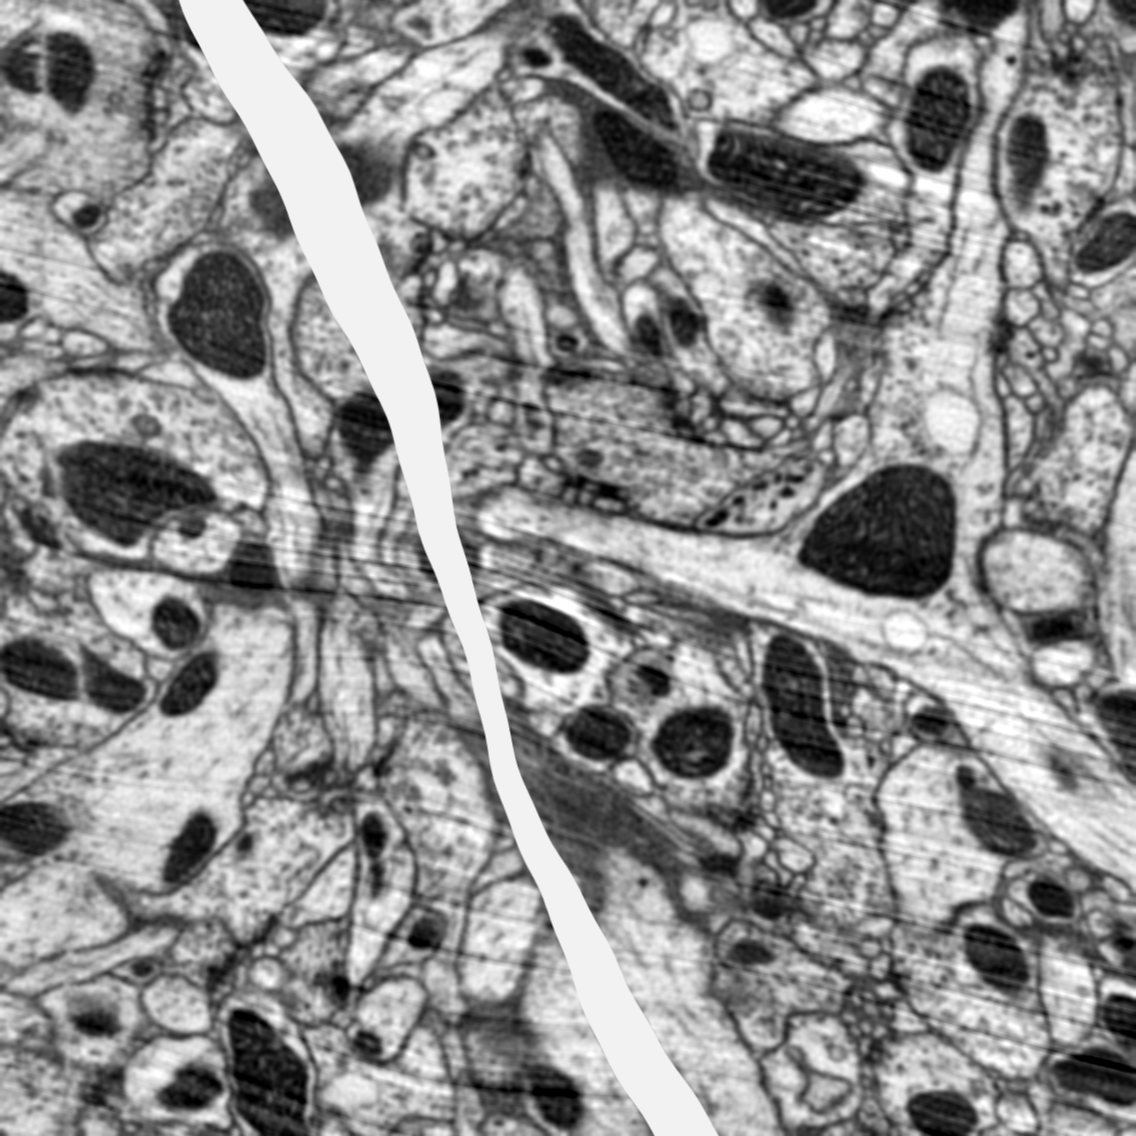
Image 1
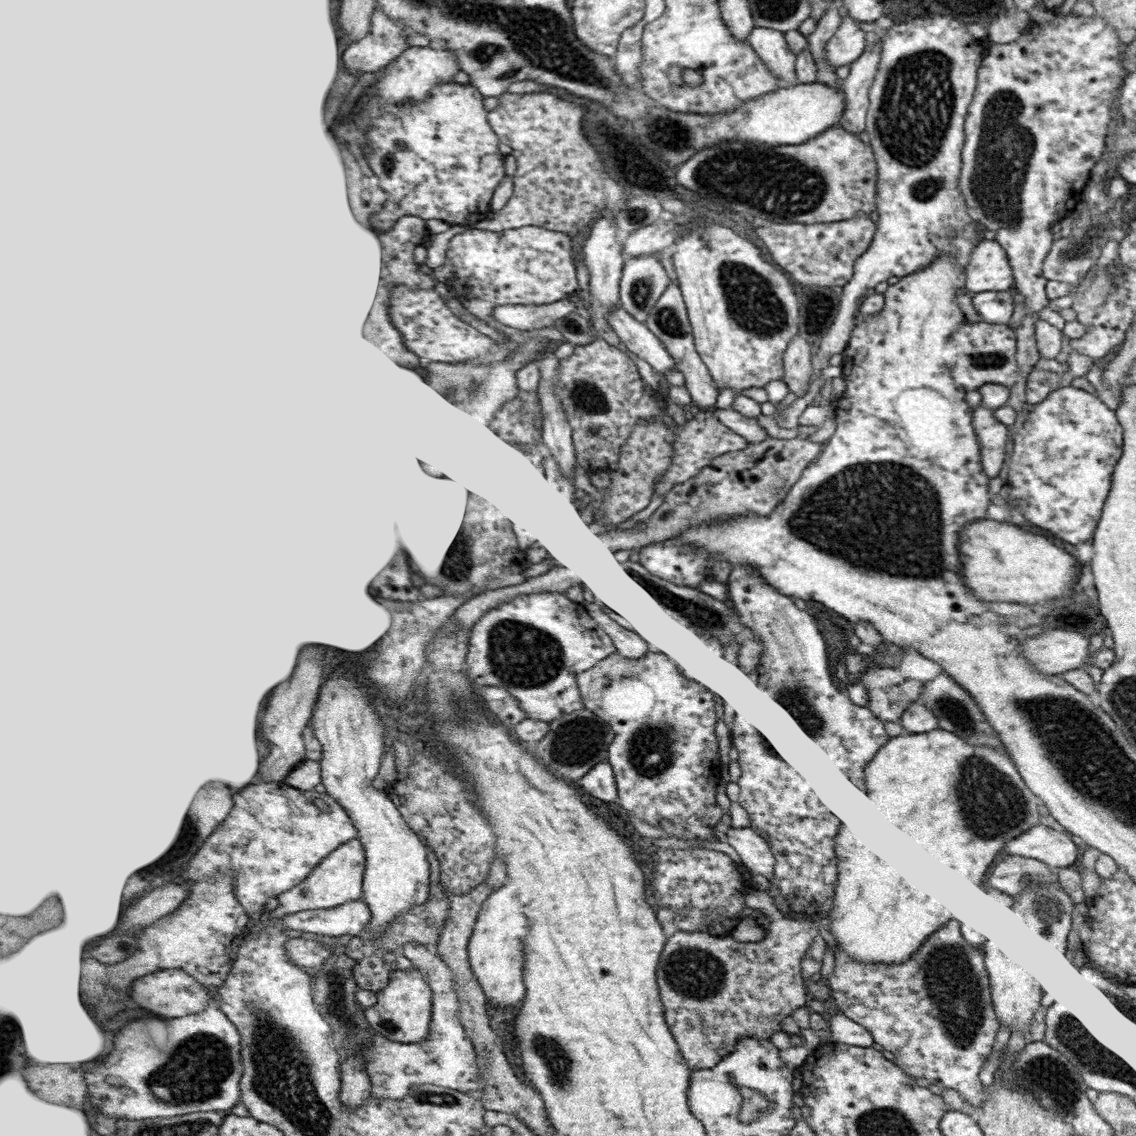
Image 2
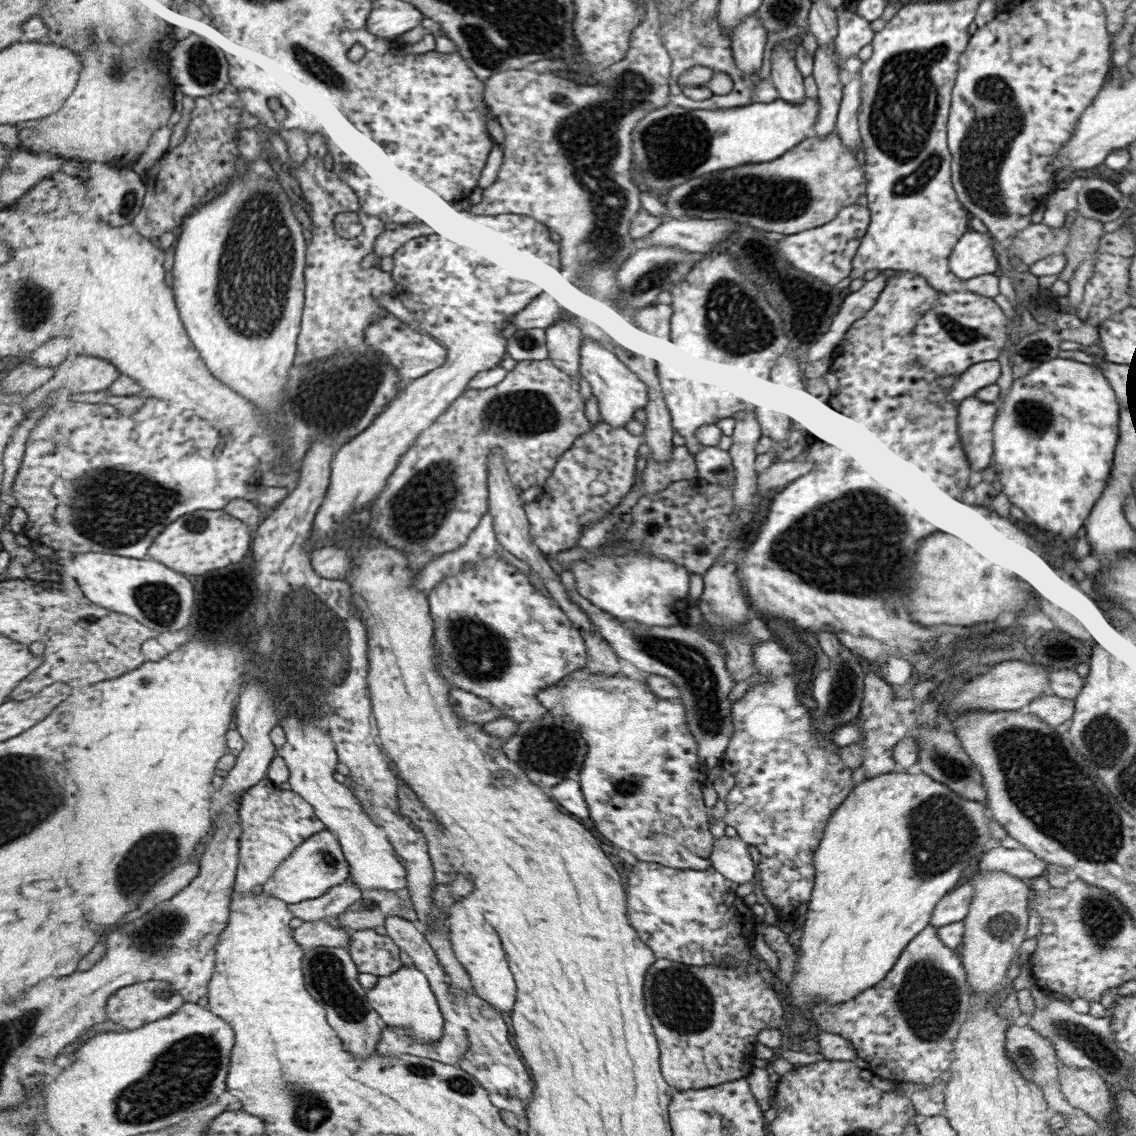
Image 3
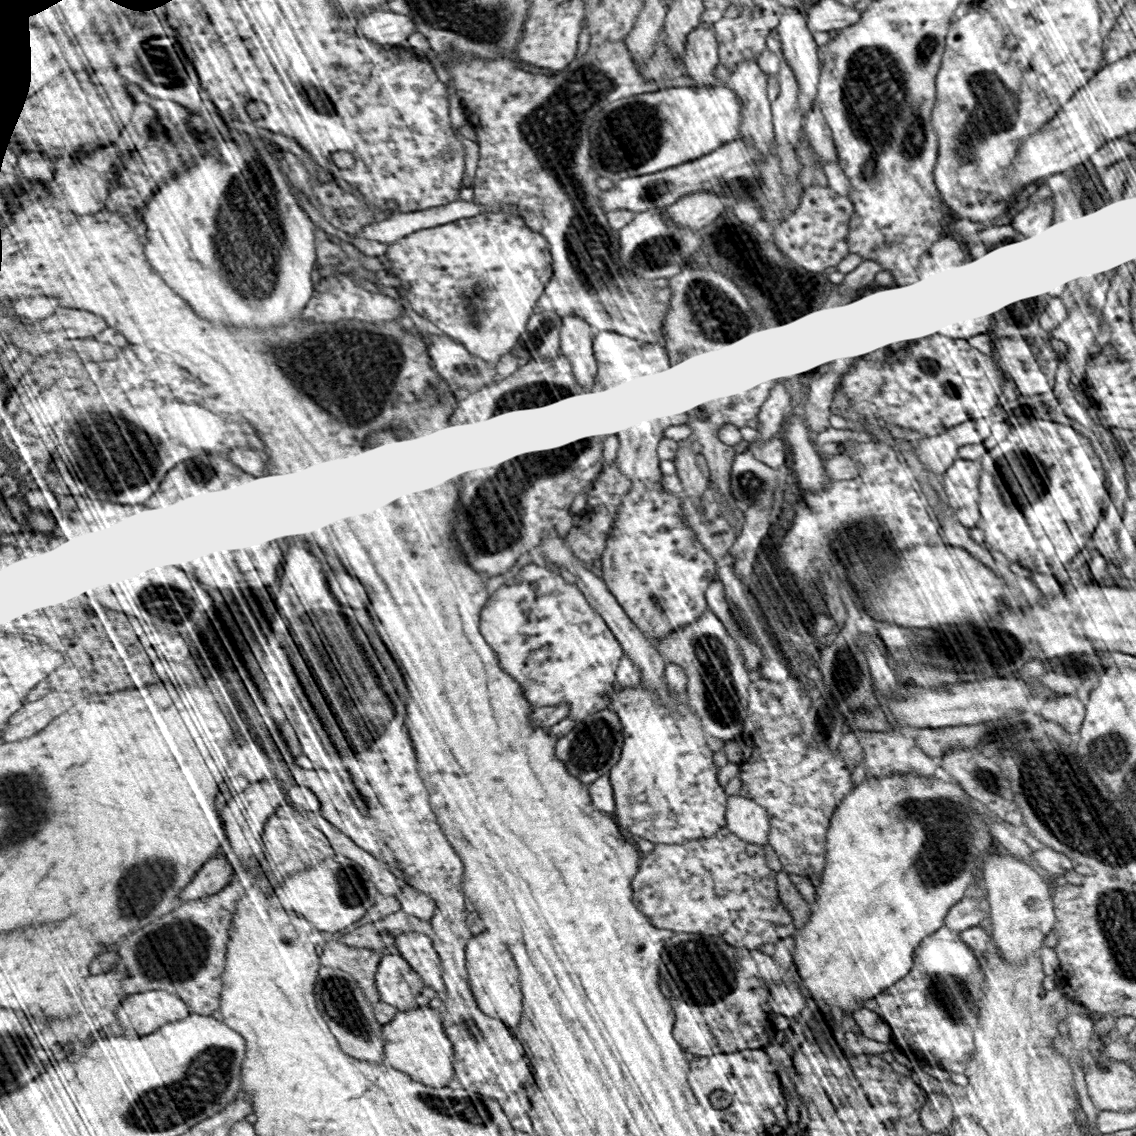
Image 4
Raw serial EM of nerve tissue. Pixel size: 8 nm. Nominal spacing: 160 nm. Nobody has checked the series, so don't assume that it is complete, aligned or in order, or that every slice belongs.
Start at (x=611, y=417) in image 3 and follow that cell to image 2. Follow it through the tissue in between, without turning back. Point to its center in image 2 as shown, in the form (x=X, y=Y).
(x=638, y=338)

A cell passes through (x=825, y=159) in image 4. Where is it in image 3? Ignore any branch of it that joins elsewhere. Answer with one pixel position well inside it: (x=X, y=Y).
(x=846, y=118)

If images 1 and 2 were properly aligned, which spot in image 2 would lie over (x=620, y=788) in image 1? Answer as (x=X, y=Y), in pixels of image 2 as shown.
(x=596, y=793)

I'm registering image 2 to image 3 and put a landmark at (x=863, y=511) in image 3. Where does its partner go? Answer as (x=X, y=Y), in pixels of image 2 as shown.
(x=886, y=487)

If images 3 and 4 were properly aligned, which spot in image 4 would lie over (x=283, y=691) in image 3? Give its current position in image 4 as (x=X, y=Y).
(x=323, y=721)

